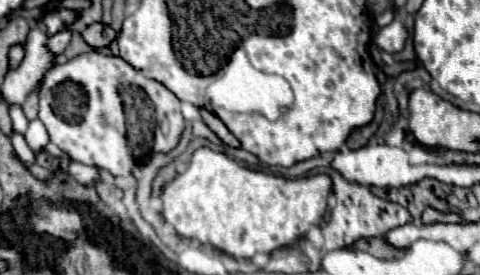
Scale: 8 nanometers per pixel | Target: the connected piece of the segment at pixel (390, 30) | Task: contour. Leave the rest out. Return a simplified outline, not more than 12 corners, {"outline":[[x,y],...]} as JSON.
{"outline":[[394,19],[382,27],[374,43],[396,53],[404,47],[406,31],[402,21]]}

